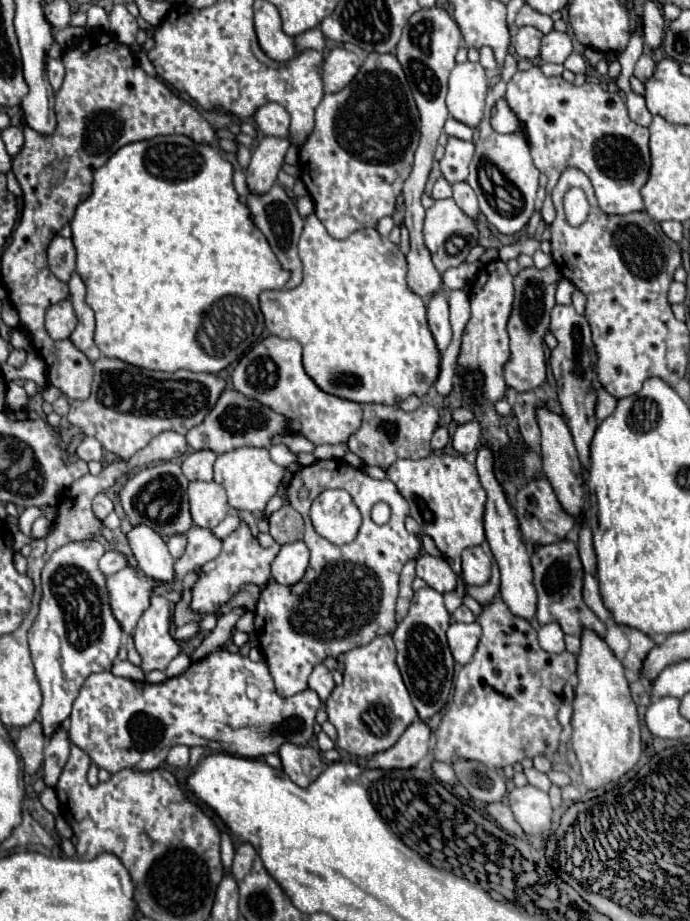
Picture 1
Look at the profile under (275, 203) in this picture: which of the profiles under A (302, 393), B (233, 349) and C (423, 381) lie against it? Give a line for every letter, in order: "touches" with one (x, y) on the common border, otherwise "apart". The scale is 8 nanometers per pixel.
A: apart
B: touches (269, 244)
C: touches (299, 258)

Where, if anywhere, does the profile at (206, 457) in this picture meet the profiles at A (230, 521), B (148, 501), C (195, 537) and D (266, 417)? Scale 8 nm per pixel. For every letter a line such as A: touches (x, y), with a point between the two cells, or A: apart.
A: apart
B: touches (183, 472)
C: apart
D: touches (204, 449)

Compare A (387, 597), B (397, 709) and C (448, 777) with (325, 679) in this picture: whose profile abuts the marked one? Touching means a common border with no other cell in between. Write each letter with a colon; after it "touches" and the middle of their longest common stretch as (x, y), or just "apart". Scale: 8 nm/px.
A: touches (310, 673)
B: touches (329, 694)
C: apart

